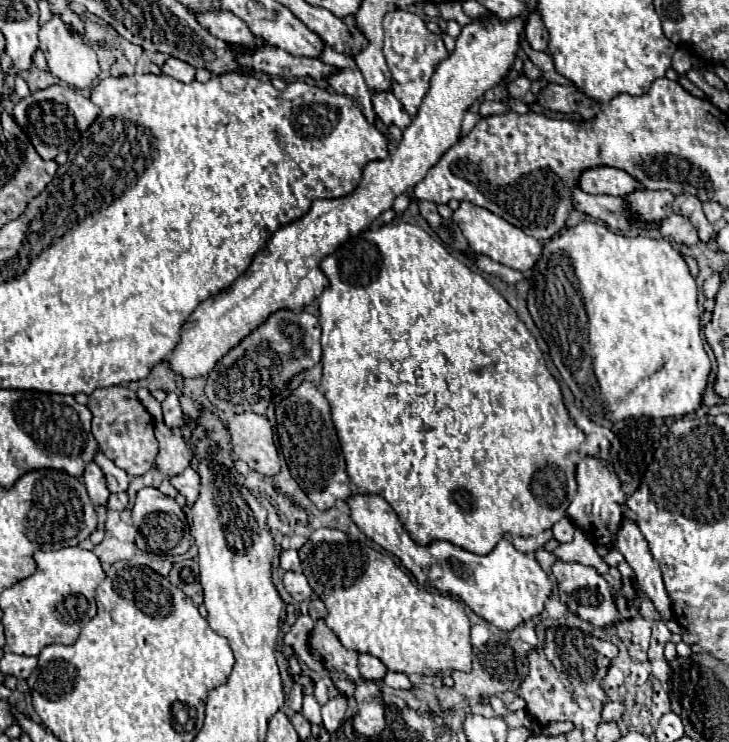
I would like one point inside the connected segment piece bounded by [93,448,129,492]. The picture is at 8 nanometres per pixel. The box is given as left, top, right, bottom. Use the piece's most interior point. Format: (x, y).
(117, 481)

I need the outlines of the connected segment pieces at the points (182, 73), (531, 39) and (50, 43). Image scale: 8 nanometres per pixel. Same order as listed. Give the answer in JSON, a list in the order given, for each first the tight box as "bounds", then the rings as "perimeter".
[{"bounds":[161,58,195,82],"perimeter":[[[169,58],[163,66],[161,66],[163,74],[179,80],[179,82],[193,82],[195,80],[195,68],[179,58]]]},{"bounds":[525,12,549,52],"perimeter":[[[531,12],[525,24],[525,38],[531,44],[531,48],[545,52],[547,44],[549,44],[549,32],[541,20],[541,16],[537,16],[537,12]]]},{"bounds":[39,14,99,88],"perimeter":[[[53,14],[53,18],[41,26],[39,48],[47,56],[49,72],[55,74],[57,78],[65,80],[67,84],[75,86],[75,88],[89,88],[93,84],[93,80],[99,76],[97,56],[87,40],[87,36],[83,32],[69,28],[69,24],[65,24],[57,14]]]}]

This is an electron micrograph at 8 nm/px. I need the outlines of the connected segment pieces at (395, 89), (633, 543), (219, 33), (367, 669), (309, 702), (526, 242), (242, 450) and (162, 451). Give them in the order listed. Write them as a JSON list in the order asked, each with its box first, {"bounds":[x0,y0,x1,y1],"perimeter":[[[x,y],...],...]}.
[{"bounds":[383,10,449,118],"perimeter":[[[395,10],[389,12],[383,18],[383,30],[385,30],[385,44],[383,44],[383,54],[387,60],[387,66],[393,76],[391,92],[399,98],[407,114],[413,118],[421,106],[421,100],[429,88],[429,80],[433,72],[437,70],[439,62],[443,62],[449,54],[443,46],[443,38],[439,34],[433,34],[427,30],[427,24],[423,18],[417,14],[405,12],[405,10]]]},{"bounds":[615,518,673,620],"perimeter":[[[627,518],[623,520],[623,524],[617,532],[615,548],[625,556],[629,566],[635,570],[635,576],[637,576],[641,590],[653,600],[653,604],[661,612],[661,616],[665,620],[671,620],[673,618],[671,600],[665,592],[659,564],[657,564],[657,560],[653,560],[653,556],[649,552],[649,544],[641,536],[635,522],[631,522]]]},{"bounds":[191,10,263,48],"perimeter":[[[191,10],[193,16],[197,16],[197,22],[207,30],[213,32],[213,36],[229,42],[229,44],[239,44],[243,48],[247,46],[259,46],[263,44],[261,38],[255,38],[247,24],[237,18],[235,14],[227,10],[207,10],[207,12],[197,12]]]},{"bounds":[359,654,387,680],"perimeter":[[[361,654],[359,656],[359,672],[367,680],[383,680],[387,674],[387,666],[371,654]]]},{"bounds":[301,694,321,724],"perimeter":[[[305,694],[301,714],[303,714],[311,724],[321,724],[321,706],[317,704],[317,700],[315,700],[313,694]]]},{"bounds":[453,200,543,272],"perimeter":[[[463,200],[459,204],[459,208],[453,212],[453,222],[461,228],[463,236],[467,238],[469,246],[479,252],[479,254],[485,254],[489,256],[491,260],[503,264],[503,266],[509,266],[513,270],[519,270],[519,272],[527,272],[529,268],[533,268],[533,264],[537,262],[537,258],[541,256],[541,248],[543,244],[531,236],[527,236],[525,232],[521,232],[519,228],[515,228],[513,224],[505,222],[503,218],[495,216],[493,212],[481,208],[481,206],[475,206],[467,200]]]},{"bounds":[229,412,279,476],"perimeter":[[[253,412],[235,414],[229,424],[235,456],[249,464],[251,470],[275,476],[279,472],[279,452],[273,442],[273,428],[265,416]]]},{"bounds":[155,422,193,476],"perimeter":[[[157,422],[155,438],[159,440],[159,454],[155,460],[157,468],[167,476],[177,476],[179,472],[183,472],[189,466],[193,454],[181,432],[165,426],[163,422]]]}]

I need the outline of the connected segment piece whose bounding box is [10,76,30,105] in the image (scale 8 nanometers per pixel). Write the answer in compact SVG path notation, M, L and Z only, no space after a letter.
M16 76L14 91L10 96L11 104L16 104L17 102L19 102L19 100L22 100L29 94L30 90L26 81L22 77Z

